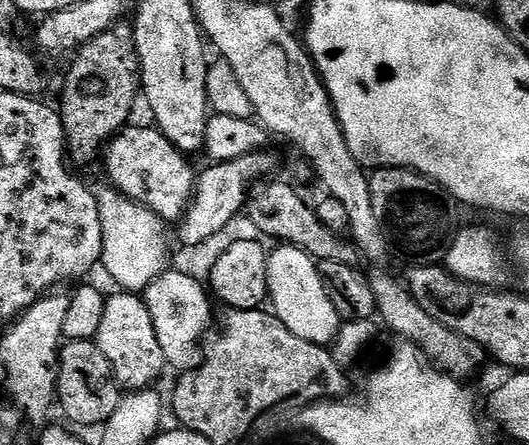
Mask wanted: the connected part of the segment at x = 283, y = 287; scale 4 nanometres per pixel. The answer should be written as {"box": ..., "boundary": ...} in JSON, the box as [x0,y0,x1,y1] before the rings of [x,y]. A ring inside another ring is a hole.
{"box":[267,245,341,344],"boundary":[[[279,245],[276,248],[267,256],[267,294],[273,314],[281,320],[285,329],[289,329],[289,333],[297,333],[297,337],[305,337],[305,341],[334,344],[339,336],[341,317],[333,301],[329,301],[319,263],[297,247]]]}

